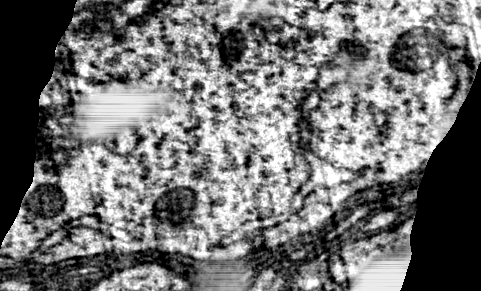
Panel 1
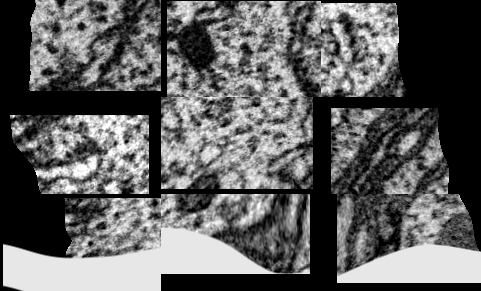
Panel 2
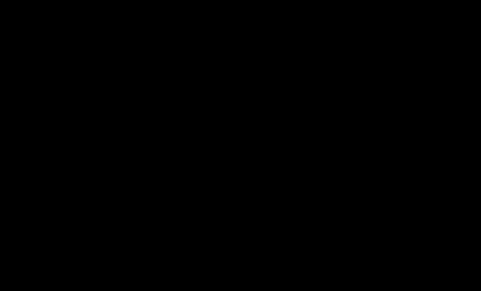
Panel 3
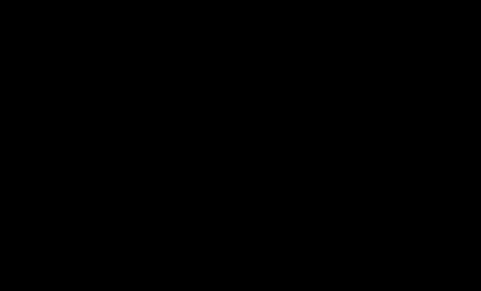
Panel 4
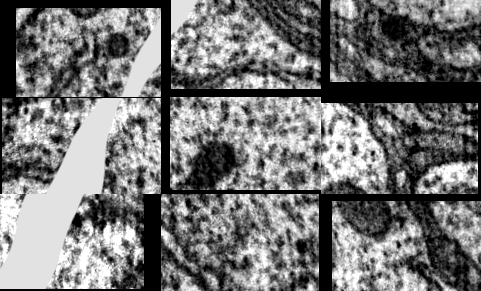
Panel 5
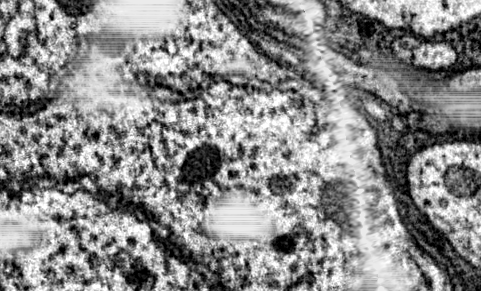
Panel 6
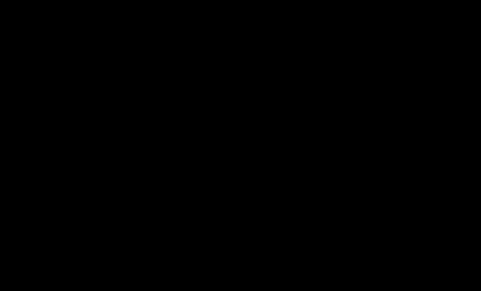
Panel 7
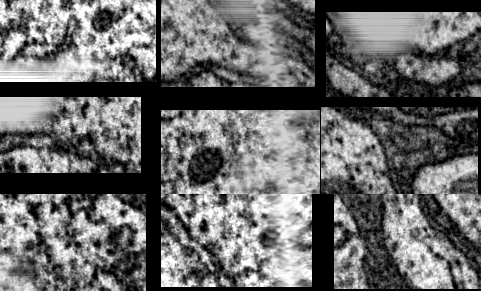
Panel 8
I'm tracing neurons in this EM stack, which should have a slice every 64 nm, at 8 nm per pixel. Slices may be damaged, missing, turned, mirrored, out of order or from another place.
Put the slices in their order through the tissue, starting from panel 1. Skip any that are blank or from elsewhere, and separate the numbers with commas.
1, 2, 5, 6, 8

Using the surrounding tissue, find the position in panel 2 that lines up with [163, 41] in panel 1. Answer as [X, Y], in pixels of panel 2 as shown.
[131, 61]

